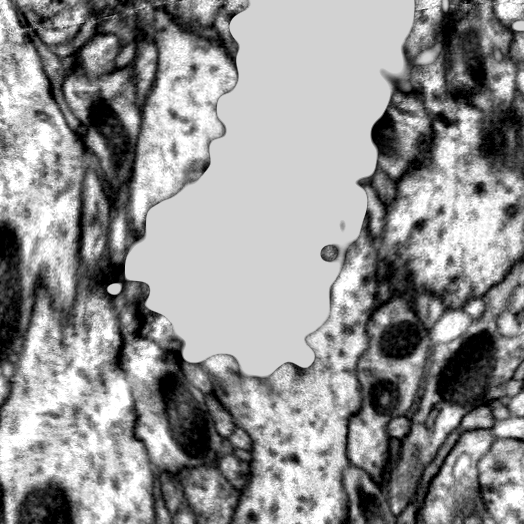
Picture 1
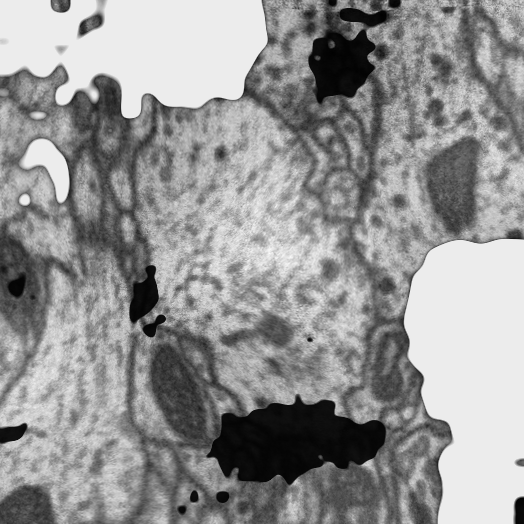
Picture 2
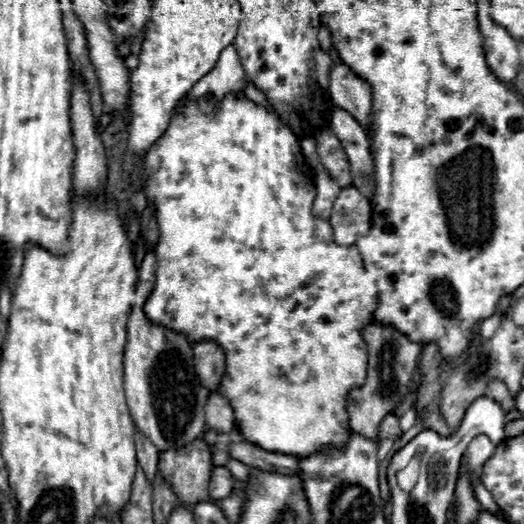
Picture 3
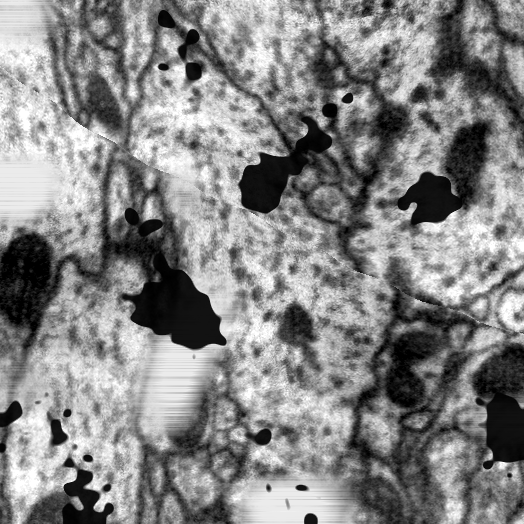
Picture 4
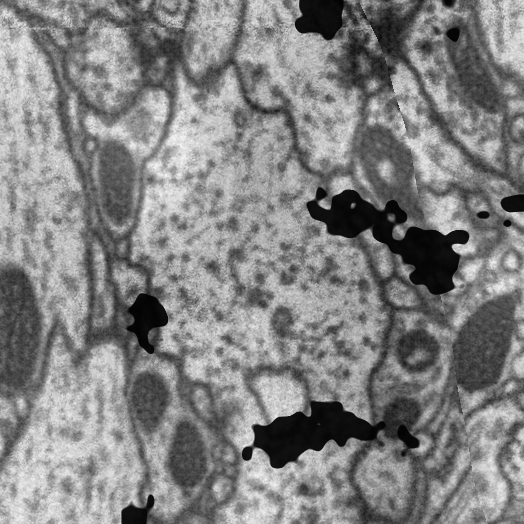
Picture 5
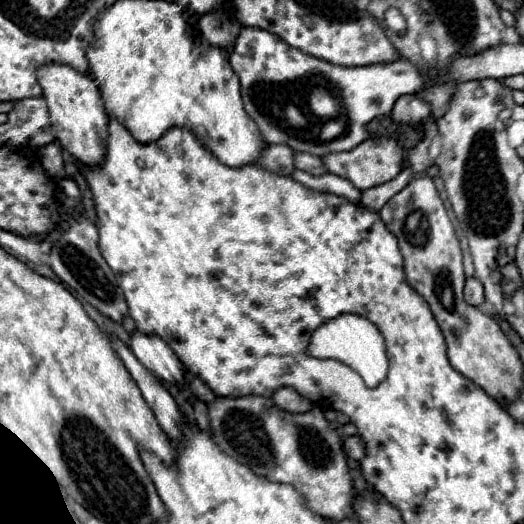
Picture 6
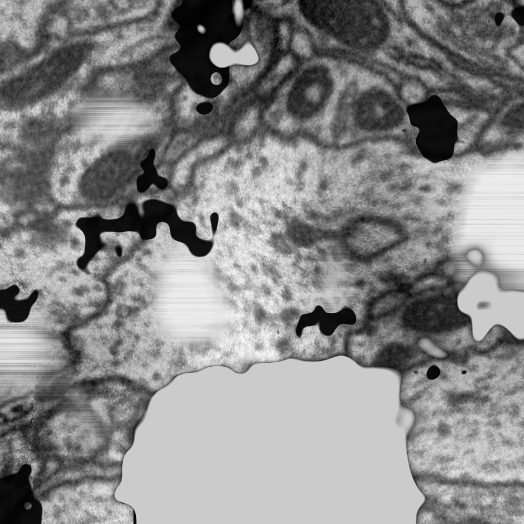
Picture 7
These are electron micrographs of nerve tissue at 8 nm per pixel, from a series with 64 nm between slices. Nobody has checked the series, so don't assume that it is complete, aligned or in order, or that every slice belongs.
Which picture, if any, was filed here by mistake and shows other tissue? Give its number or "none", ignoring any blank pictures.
none

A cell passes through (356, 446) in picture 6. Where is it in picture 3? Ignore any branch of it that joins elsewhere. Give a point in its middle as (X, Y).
(220, 487)

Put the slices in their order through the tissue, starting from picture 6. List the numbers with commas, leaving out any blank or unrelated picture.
6, 5, 7, 1, 4, 2, 3

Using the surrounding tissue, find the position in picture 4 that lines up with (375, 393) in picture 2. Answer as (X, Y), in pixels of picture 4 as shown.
(386, 392)

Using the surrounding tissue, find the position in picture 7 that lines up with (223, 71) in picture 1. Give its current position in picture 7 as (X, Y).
(102, 327)

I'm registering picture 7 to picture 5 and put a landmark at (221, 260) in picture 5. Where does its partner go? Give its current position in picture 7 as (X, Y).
(253, 307)

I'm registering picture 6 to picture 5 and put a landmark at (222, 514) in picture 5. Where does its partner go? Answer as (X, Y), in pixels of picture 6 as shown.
(375, 470)

